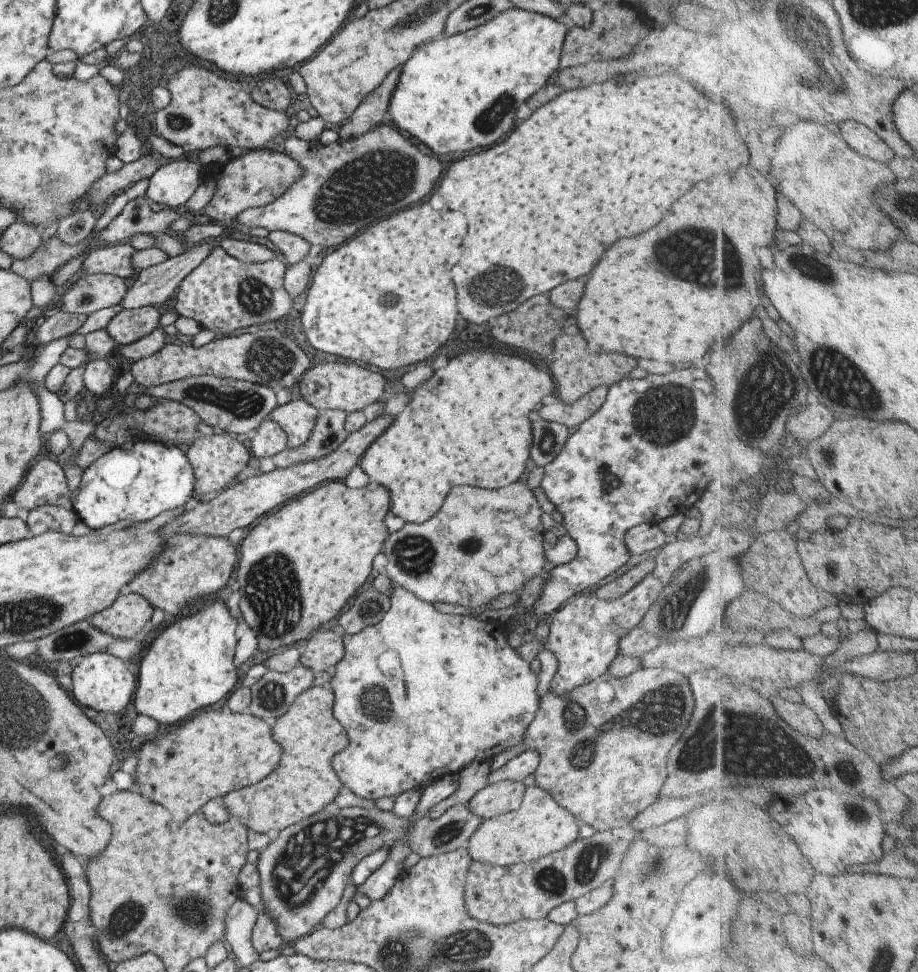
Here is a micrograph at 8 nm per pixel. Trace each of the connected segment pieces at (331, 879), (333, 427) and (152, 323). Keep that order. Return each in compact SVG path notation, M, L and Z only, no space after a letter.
M331 802L318 813L272 834L272 839L266 848L258 852L255 866L259 877L258 891L261 896L262 910L270 917L276 933L284 944L292 945L298 938L301 939L313 928L320 926L322 918L339 904L341 892L350 880L353 867L364 856L379 849L387 849L386 852L389 852L398 839L406 841L410 852L417 854L419 859L451 852L458 848L465 849L469 837L475 832L480 822L481 820L474 817L466 808L466 803L450 807L434 819L427 816L409 821L409 817L398 817L391 811L382 811L375 807L339 808Z
M337 409L318 412L313 428L303 444L272 456L271 462L277 468L284 469L297 463L314 461L332 453L348 435L343 428L345 417L346 412Z
M151 305L121 309L107 323L107 334L117 345L126 345L149 334L159 324L159 313Z

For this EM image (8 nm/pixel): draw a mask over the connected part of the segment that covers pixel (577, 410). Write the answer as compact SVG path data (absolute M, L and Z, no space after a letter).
M599 385L591 389L586 395L579 397L573 403L562 403L557 399L557 404L543 406L543 408L539 410L539 416L541 416L543 420L565 425L571 430L601 408L607 391L607 385Z

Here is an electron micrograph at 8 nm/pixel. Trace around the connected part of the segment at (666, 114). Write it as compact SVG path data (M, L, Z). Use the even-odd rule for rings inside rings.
M625 74L607 79L602 83L591 83L587 87L578 87L559 93L549 102L539 105L503 140L453 161L445 174L441 176L437 188L431 192L429 202L435 204L435 208L459 208L459 216L463 216L463 224L467 224L467 228L463 228L463 244L459 244L459 260L455 260L455 268L451 268L451 280L455 278L455 292L459 292L459 296L455 296L455 306L459 308L461 320L481 324L489 318L497 318L503 313L515 310L533 294L543 294L565 280L573 280L573 278L589 274L589 270L601 258L605 248L609 248L615 240L637 236L649 230L651 226L655 226L661 220L661 216L667 212L667 208L683 192L687 192L687 188L695 182L691 180L689 170L675 168L675 166L681 162L681 158L689 156L691 146L701 142L707 130L717 126L717 122L723 122L725 126L727 118L729 118L729 108L725 106L725 102L723 106L717 106L717 102L709 102L685 78L679 78L675 74L663 74L663 76L653 76L653 78L631 76L631 74L626 76Z

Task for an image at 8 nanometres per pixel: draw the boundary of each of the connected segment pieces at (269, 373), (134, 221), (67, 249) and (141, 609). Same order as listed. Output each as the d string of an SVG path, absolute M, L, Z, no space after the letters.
M272 326L251 329L240 336L221 337L198 348L165 343L157 352L151 353L151 356L131 363L129 370L133 381L145 387L173 383L187 377L209 375L263 385L275 393L281 388L293 386L309 368L307 356L288 337L280 334Z
M145 196L129 200L124 204L122 211L109 222L108 226L99 232L97 240L91 240L91 246L97 250L96 246L101 248L121 243L131 235L163 233L169 223L179 217L178 213L169 207L162 207L157 212L153 212L150 207L151 202Z
M54 235L47 242L45 248L38 247L29 258L12 261L8 270L22 276L29 282L43 274L46 274L51 280L53 270L67 262L69 258L77 256L87 244L89 244L89 235L84 241L75 246L64 245Z
M137 593L119 594L111 606L92 614L88 623L116 639L132 639L149 626L152 606Z

